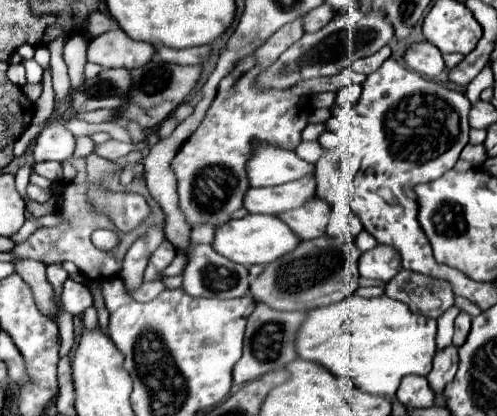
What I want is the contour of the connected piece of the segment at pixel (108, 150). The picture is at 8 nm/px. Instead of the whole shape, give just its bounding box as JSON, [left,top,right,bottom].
[95,140,147,158]

